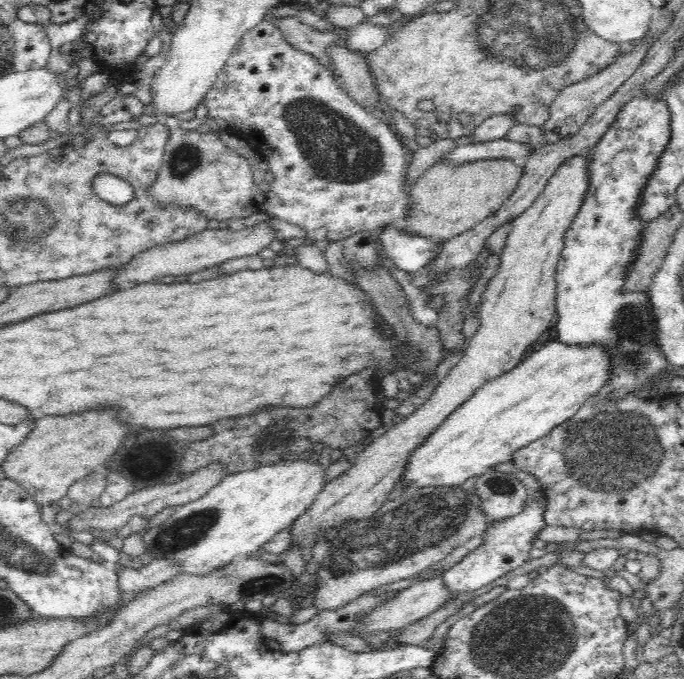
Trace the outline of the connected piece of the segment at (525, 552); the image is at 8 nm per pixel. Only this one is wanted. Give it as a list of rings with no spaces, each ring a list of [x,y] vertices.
[[[543,487],[535,494],[534,498],[524,506],[524,510],[508,520],[496,520],[491,522],[488,532],[483,535],[482,546],[469,552],[456,566],[442,572],[442,581],[446,583],[446,589],[450,591],[450,601],[456,600],[460,594],[473,592],[473,590],[490,586],[498,578],[503,578],[508,572],[520,567],[530,559],[529,552],[533,540],[537,539],[539,532],[547,525],[543,514],[545,510],[539,504],[539,498],[545,497]]]

